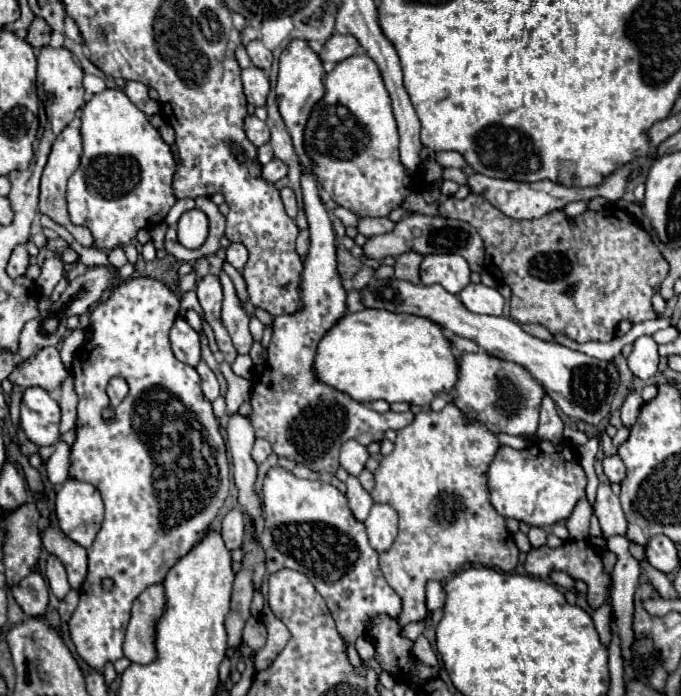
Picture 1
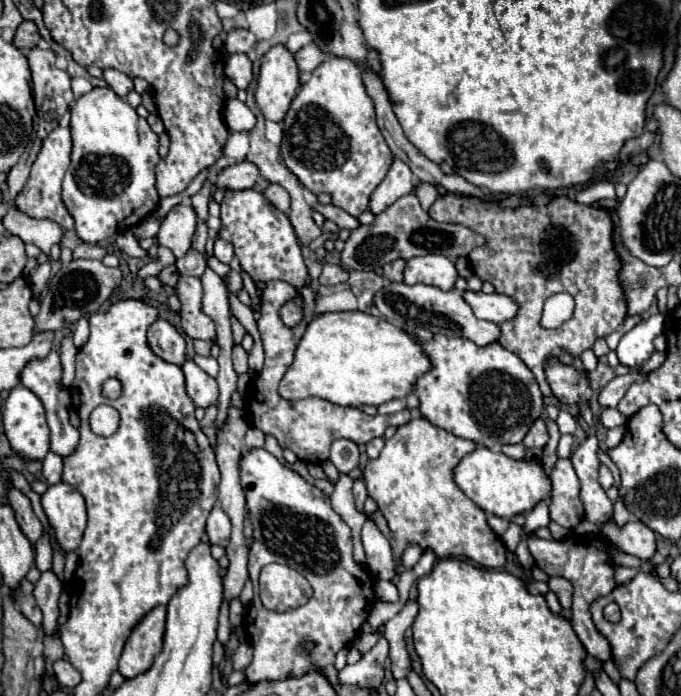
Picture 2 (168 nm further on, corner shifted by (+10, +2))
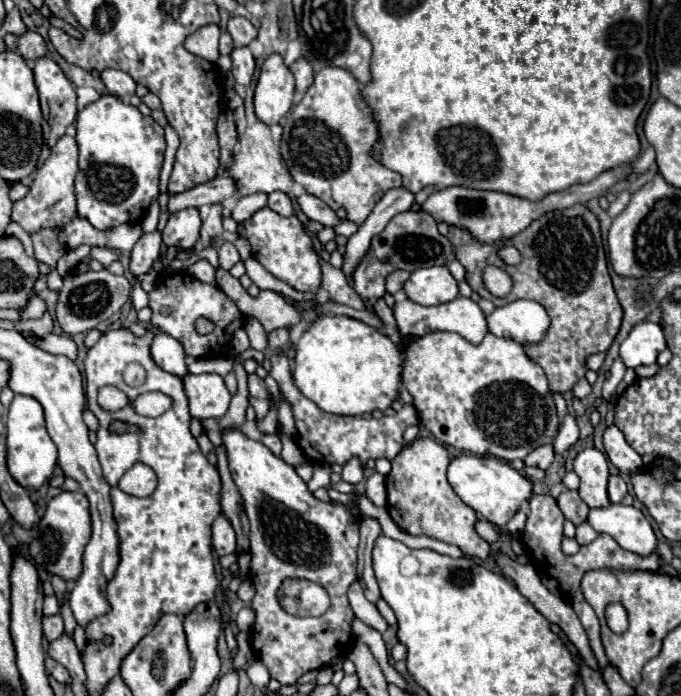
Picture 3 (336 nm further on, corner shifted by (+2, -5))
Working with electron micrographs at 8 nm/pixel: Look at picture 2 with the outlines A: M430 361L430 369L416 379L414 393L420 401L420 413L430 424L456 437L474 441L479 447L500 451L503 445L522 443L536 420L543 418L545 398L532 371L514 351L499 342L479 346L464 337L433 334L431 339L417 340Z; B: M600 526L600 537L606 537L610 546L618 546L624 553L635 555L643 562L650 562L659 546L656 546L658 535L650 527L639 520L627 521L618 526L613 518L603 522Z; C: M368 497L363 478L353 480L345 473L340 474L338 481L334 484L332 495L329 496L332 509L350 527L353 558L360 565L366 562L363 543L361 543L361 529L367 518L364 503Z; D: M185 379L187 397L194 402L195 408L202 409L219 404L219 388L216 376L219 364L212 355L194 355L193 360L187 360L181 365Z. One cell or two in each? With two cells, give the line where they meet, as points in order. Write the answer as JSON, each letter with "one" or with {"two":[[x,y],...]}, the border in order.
{"A":"one","B":"one","C":{"two":[[353,480],[351,492],[355,507],[364,513]]},"D":{"two":[[193,359],[203,369],[214,378]]}}

